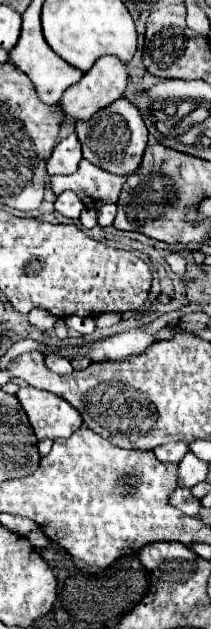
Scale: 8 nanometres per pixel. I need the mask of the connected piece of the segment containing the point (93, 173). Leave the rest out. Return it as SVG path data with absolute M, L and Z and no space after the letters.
M85 159L79 163L79 169L73 175L51 175L51 189L55 195L73 191L85 203L85 207L91 209L97 209L101 203L117 203L123 183L123 175L105 173Z

